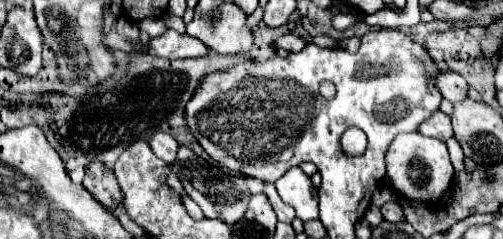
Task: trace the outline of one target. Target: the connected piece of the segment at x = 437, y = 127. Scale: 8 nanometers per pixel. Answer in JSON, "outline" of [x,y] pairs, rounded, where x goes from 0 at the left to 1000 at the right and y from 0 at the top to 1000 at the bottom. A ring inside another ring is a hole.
{"outline":[[[865,469],[849,510],[837,519],[833,536],[837,561],[857,569],[857,577],[873,577],[873,586],[893,586],[901,577],[901,536],[897,536],[897,494],[881,469]]]}

